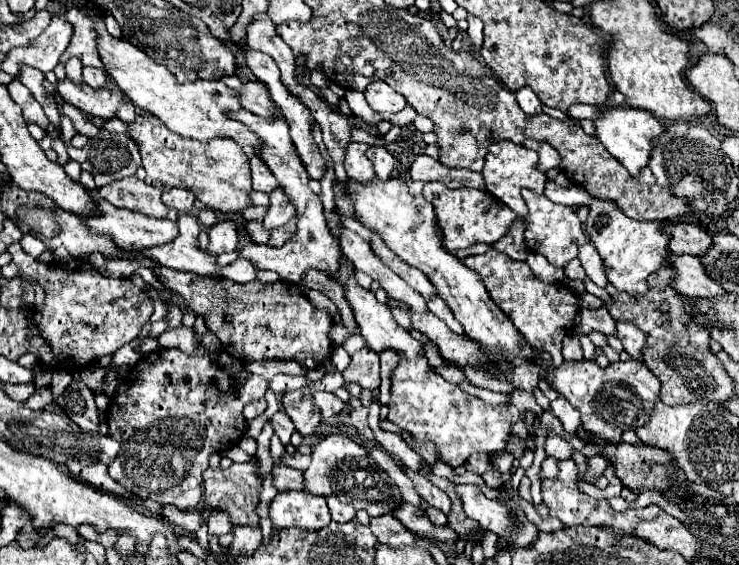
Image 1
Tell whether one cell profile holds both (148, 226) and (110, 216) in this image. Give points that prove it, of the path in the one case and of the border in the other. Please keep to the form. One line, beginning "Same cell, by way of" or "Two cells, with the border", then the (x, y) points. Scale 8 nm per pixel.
Same cell, by way of (128, 222)

